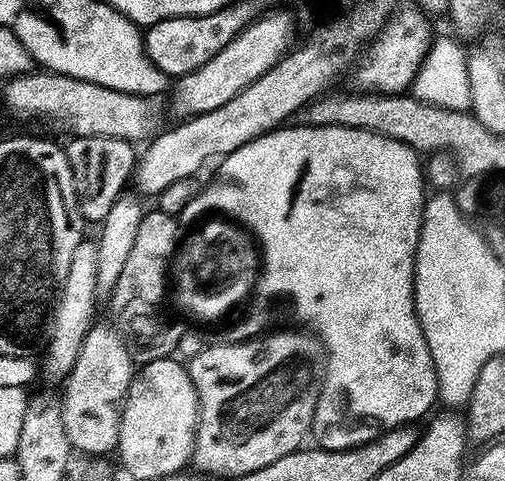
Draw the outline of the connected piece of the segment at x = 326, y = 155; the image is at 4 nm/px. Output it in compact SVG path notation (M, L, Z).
M281 126L264 136L254 138L238 150L223 157L219 161L220 169L217 170L216 177L205 188L203 185L197 191L190 206L191 209L202 209L212 204L212 208L228 208L228 212L236 212L236 216L244 216L248 224L256 224L256 232L264 236L264 244L268 244L268 280L264 280L264 288L268 288L268 292L292 292L292 296L296 296L295 307L300 310L304 308L309 322L313 324L311 327L318 333L318 339L324 345L328 361L328 368L324 371L322 394L318 398L318 406L314 410L312 419L311 439L326 450L346 450L370 442L387 429L398 428L401 424L420 422L416 421L420 419L423 421L433 411L432 403L437 403L438 400L434 358L430 354L430 346L424 337L414 298L416 247L420 241L420 223L424 217L426 203L425 169L415 149L382 133L362 128L288 127Z

